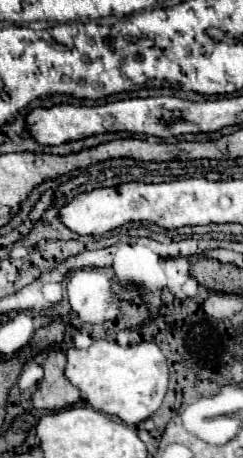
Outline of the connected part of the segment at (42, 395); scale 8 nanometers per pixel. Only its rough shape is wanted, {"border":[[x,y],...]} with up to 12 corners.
{"border":[[53,349],[43,363],[45,377],[33,405],[59,411],[81,393],[65,377],[67,357]]}

